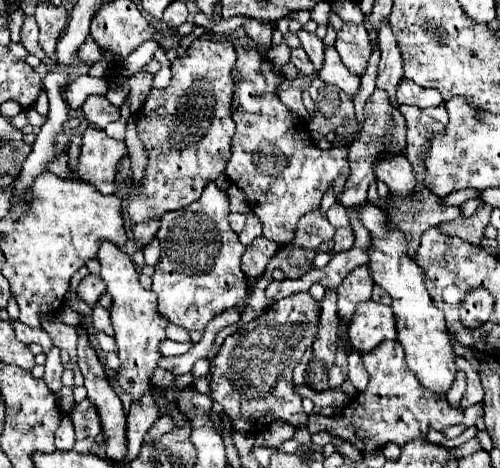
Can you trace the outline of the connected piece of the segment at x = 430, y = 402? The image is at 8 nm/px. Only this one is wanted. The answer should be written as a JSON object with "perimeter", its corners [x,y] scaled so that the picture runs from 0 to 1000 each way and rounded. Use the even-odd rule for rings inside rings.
{"perimeter":[[[796,726],[760,731],[740,756],[724,761],[728,782],[740,799],[736,829],[720,838],[672,893],[620,885],[616,889],[616,919],[620,927],[656,919],[664,932],[680,932],[684,940],[708,949],[720,966],[748,966],[768,957],[776,944],[792,944],[796,953],[848,936],[860,919],[892,919],[912,910],[928,893],[924,868],[904,868],[888,842],[868,842],[852,833],[836,816],[836,808],[816,791],[808,769],[808,748]]]}

